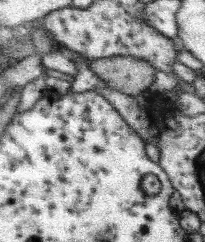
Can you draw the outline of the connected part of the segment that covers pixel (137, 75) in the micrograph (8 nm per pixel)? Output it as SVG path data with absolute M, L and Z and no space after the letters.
M137 56L110 57L87 62L89 68L101 77L108 87L132 96L148 91L157 79L157 68Z

